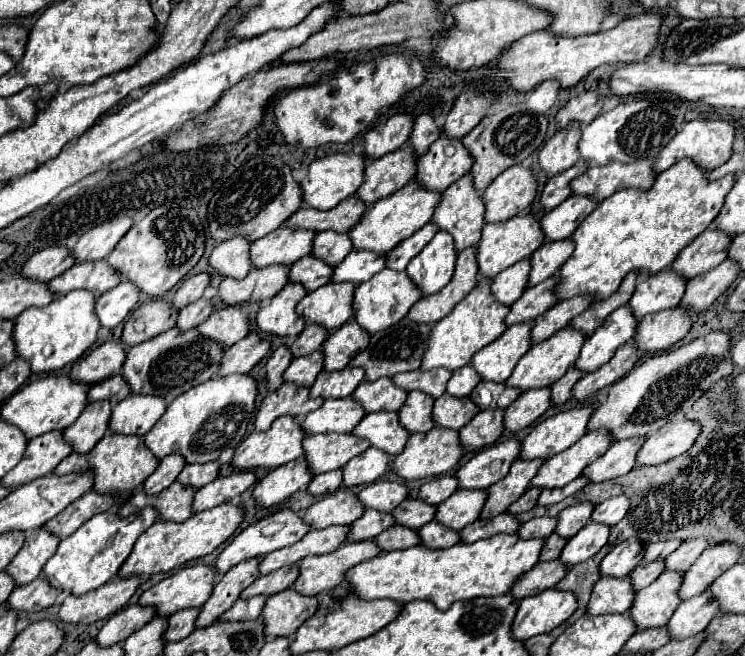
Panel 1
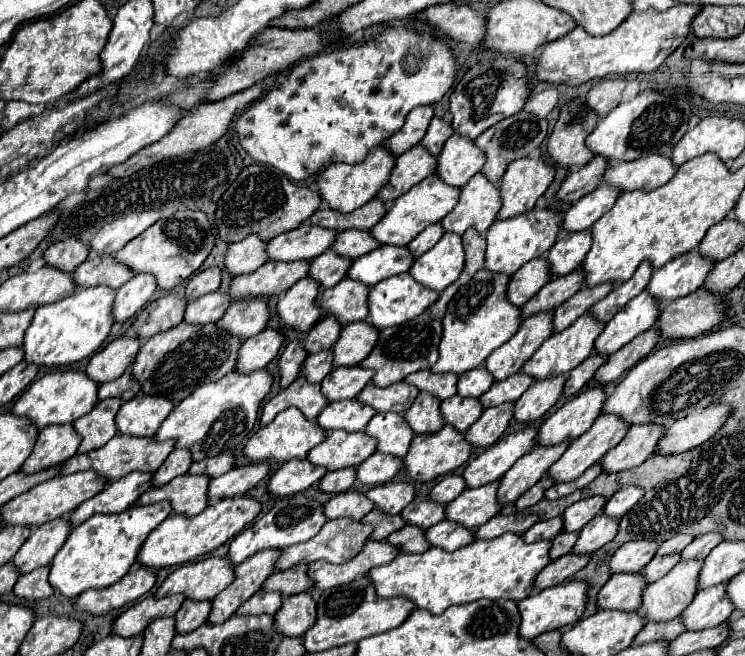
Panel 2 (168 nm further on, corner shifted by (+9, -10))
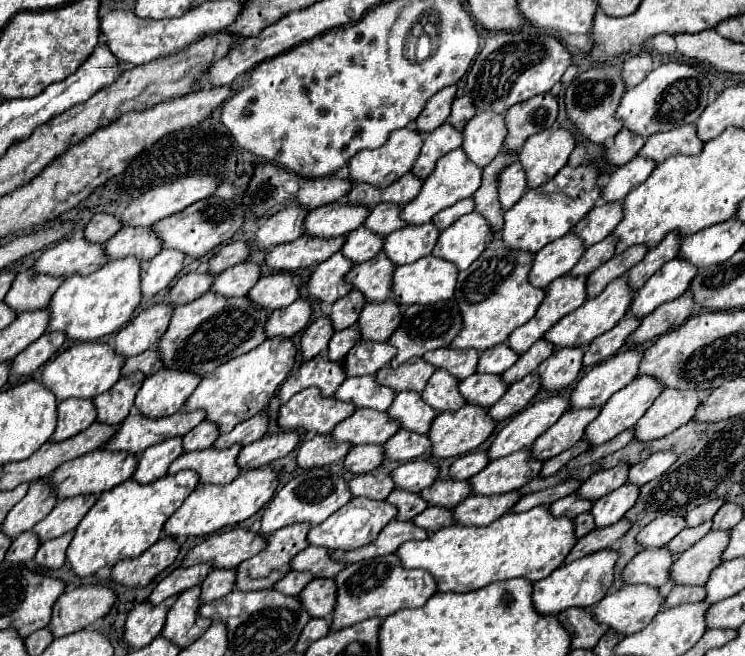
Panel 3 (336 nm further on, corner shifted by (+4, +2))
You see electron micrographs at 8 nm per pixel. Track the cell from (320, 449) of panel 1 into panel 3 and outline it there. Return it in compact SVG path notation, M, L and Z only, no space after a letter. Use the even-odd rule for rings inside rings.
M367 408L355 410L353 416L339 422L331 438L335 442L349 442L349 444L385 444L395 432L399 430L399 424L395 420L389 420L385 412L373 412Z

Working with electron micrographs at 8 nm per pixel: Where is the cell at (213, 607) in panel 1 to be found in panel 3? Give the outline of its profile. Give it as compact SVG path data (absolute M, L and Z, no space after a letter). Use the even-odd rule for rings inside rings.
M293 524L289 528L281 528L273 532L273 536L267 536L267 546L253 558L241 562L237 566L237 578L235 578L235 588L241 592L253 592L253 590L267 590L271 588L277 580L281 580L289 572L289 562L291 558L307 548L307 532L309 524Z

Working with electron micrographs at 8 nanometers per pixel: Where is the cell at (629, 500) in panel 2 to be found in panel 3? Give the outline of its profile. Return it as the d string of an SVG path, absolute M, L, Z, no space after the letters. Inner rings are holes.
M655 452L647 460L629 468L629 480L627 482L635 484L635 486L643 486L643 484L659 478L661 474L665 474L673 462L675 462L673 452Z

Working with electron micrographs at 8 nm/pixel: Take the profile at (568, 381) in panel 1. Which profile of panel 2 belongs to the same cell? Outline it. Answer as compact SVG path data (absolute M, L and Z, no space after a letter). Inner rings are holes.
M592 354L588 356L582 364L578 364L570 374L568 374L568 380L564 384L564 394L566 396L574 396L578 394L596 374L596 370L608 360L608 356L604 354Z

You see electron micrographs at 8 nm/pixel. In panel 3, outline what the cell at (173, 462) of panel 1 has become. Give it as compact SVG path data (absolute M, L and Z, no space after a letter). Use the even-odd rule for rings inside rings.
M201 422L195 426L191 432L183 436L183 452L195 452L195 450L205 450L213 446L213 440L217 440L219 432L215 424Z

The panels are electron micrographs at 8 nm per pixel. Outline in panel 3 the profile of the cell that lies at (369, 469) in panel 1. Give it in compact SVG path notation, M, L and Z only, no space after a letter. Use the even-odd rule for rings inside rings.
M399 430L395 436L391 436L385 442L385 460L393 460L393 462L407 462L407 460L415 460L423 454L429 452L431 444L427 436L409 432L409 430Z

